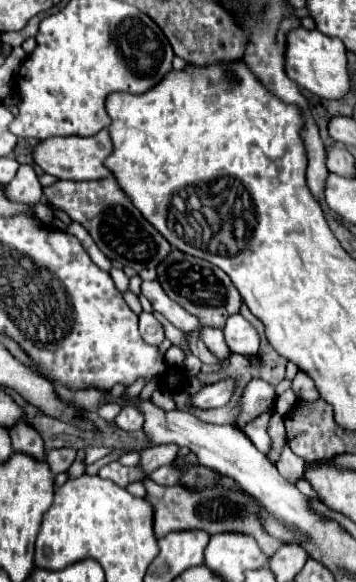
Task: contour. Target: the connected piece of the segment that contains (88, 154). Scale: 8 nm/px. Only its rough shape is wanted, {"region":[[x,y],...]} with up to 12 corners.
{"region":[[109,131],[51,137],[33,149],[33,163],[57,179],[111,175]]}

